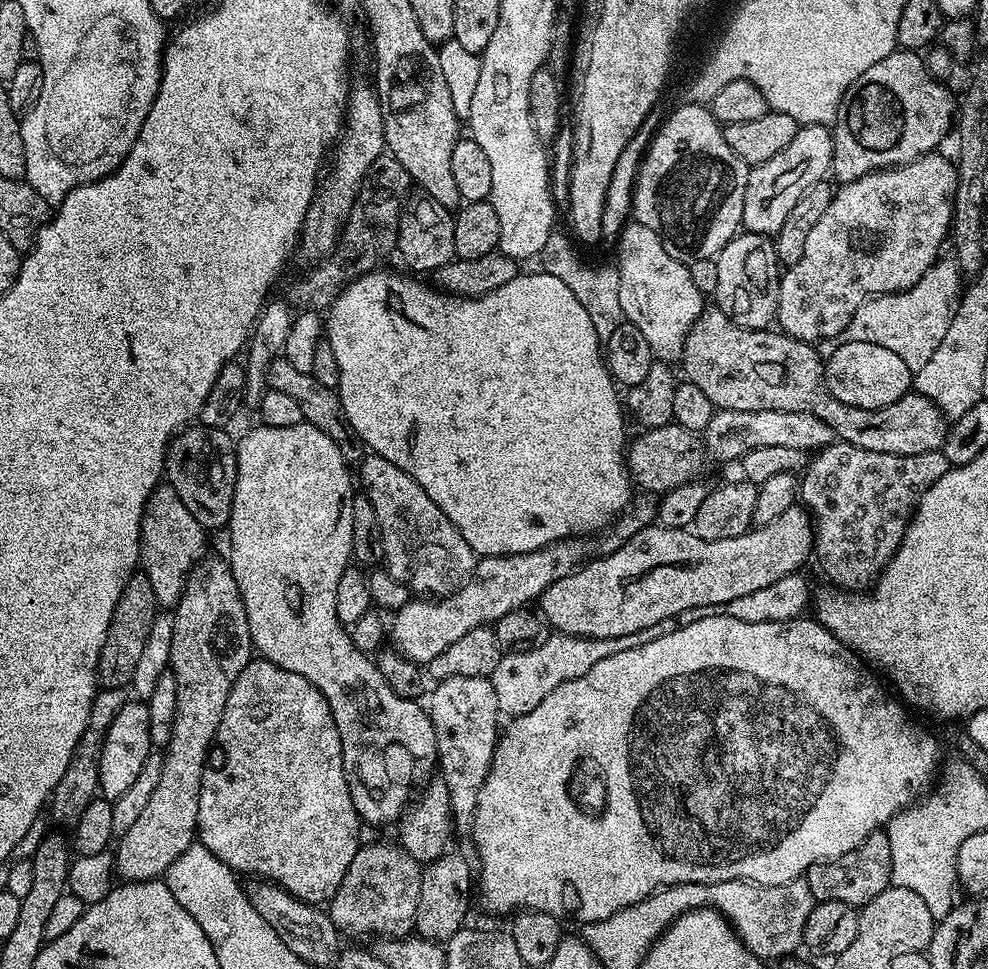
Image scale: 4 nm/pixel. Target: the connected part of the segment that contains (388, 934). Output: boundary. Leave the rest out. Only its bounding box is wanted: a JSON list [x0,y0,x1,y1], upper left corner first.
[329,843,422,938]

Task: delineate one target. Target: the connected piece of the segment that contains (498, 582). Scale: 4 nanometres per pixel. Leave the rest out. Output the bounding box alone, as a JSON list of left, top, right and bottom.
[390,538,585,666]

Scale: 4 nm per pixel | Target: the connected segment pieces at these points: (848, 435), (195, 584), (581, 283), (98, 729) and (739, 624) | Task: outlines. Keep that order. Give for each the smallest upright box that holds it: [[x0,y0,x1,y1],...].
[[679,306,950,454],[114,554,254,882],[539,230,622,342],[50,688,126,826],[474,618,940,925]]

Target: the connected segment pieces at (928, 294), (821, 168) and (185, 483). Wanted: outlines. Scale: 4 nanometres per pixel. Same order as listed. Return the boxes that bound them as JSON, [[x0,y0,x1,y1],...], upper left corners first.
[[841,256,962,372],[742,124,831,237],[163,426,236,530]]

